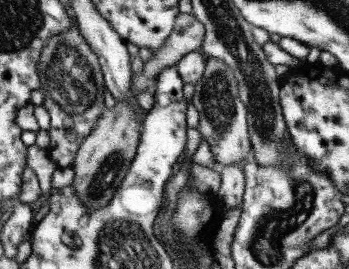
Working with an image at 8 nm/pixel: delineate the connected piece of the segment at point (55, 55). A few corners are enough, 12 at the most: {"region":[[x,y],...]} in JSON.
{"region":[[73,28],[47,40],[45,100],[85,114],[108,89],[99,56]]}

